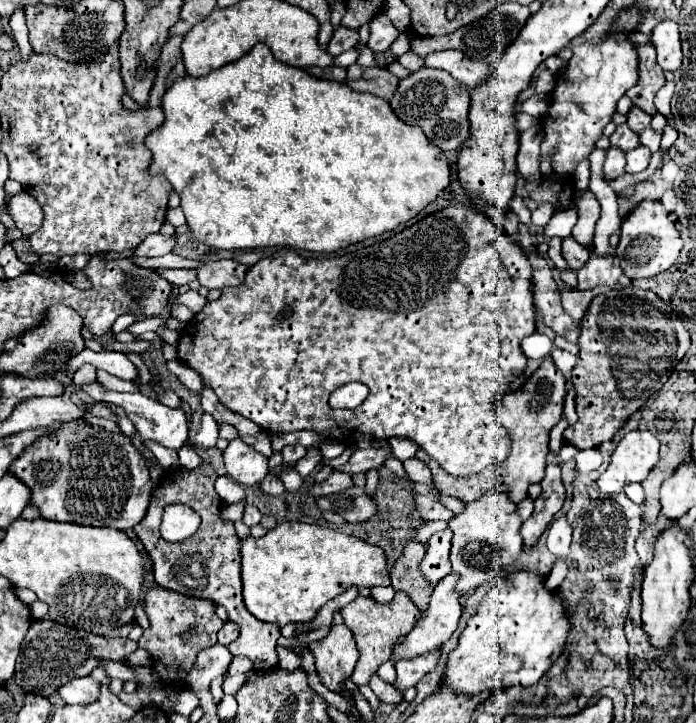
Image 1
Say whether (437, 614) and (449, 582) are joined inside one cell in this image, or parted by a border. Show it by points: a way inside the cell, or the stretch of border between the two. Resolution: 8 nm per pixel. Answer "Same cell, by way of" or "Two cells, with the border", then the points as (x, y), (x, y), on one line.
Same cell, by way of (446, 599)

